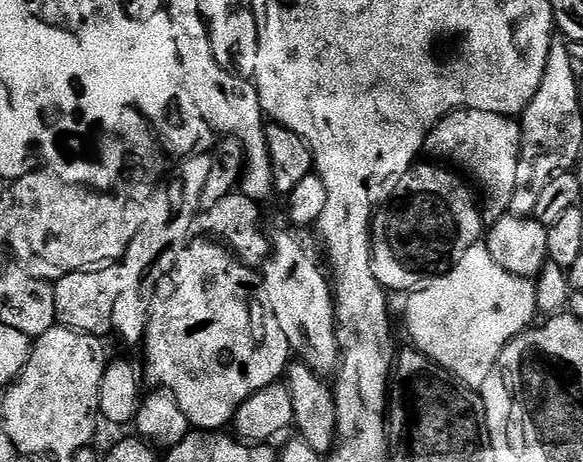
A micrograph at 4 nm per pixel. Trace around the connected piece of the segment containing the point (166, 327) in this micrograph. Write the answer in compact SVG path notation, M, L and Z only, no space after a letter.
M211 238L202 239L192 239L184 248L169 277L171 293L164 300L162 297L151 309L145 337L145 376L155 386L174 396L183 407L188 425L199 430L223 430L234 421L235 411L250 396L276 383L286 373L293 353L285 338L285 330L281 330L270 307L251 308L255 304L255 292L257 296L261 288L256 269L243 263L222 243Z

